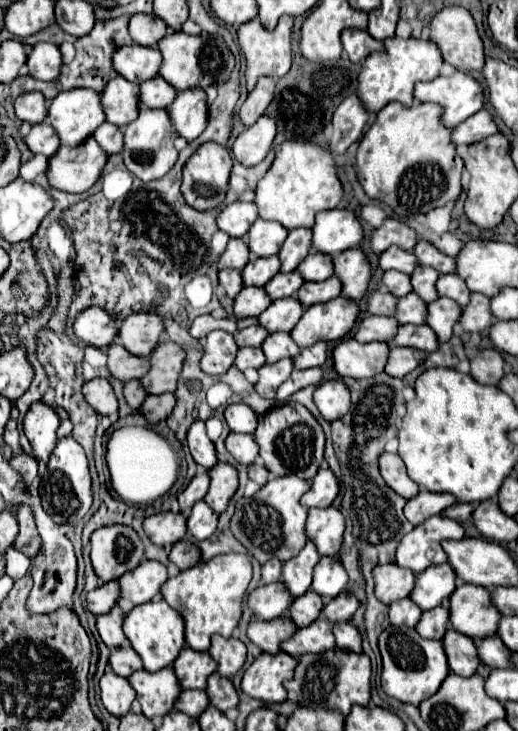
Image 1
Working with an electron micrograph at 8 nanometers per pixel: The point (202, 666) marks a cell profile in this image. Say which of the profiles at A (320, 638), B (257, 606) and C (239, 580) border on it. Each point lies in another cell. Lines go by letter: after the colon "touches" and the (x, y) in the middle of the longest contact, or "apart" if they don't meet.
A: apart
B: apart
C: touches (195, 649)

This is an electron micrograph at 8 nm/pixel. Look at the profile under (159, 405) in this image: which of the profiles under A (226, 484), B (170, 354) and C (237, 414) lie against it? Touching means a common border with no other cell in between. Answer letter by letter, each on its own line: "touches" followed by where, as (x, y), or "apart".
A: apart
B: touches (161, 393)
C: apart

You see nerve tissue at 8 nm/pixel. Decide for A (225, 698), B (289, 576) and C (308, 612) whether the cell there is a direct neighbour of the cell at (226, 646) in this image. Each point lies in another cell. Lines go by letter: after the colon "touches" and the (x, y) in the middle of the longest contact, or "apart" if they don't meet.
A: touches (222, 676)
B: apart
C: apart

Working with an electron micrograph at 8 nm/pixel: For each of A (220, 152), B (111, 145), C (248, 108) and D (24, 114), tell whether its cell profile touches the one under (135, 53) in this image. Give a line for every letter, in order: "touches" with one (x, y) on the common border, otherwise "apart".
A: apart
B: apart
C: apart
D: apart

